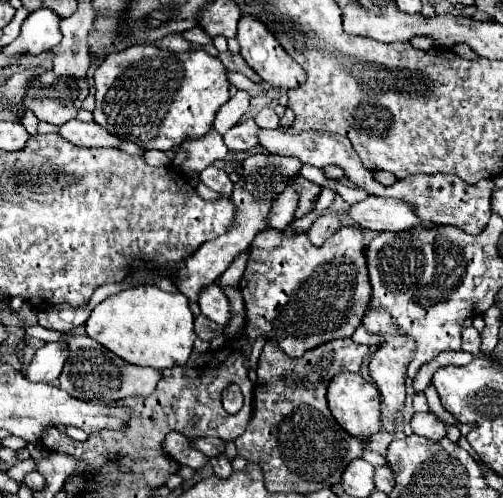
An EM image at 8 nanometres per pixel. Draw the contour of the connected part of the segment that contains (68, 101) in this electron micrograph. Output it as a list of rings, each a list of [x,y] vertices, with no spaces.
[[[53,71],[41,73],[27,89],[23,105],[35,113],[39,121],[63,125],[75,119],[81,101],[87,97],[89,85],[83,79],[57,77]]]

